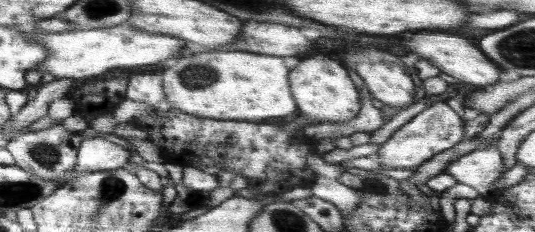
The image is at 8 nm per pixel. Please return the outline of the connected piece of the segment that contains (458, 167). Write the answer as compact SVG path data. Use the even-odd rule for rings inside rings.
M489 145L449 162L443 172L451 174L459 183L469 184L479 191L481 197L486 198L492 193L491 184L505 170L503 155L496 145Z

